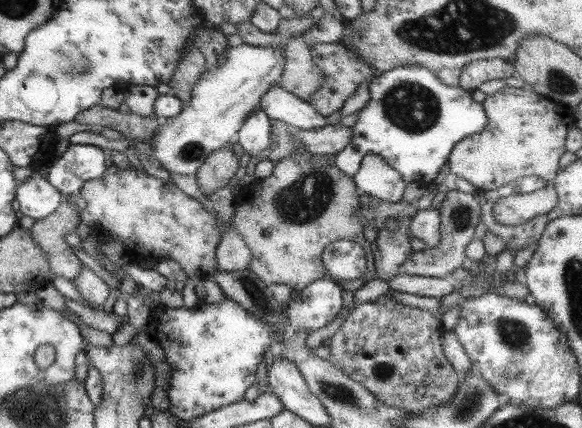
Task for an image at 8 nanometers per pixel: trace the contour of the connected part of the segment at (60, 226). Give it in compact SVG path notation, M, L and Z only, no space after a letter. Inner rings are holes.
M63 196L52 213L35 221L28 230L33 242L46 256L52 275L72 280L79 274L80 261L63 239L65 234L75 232L75 226L79 222L78 211L73 209Z

